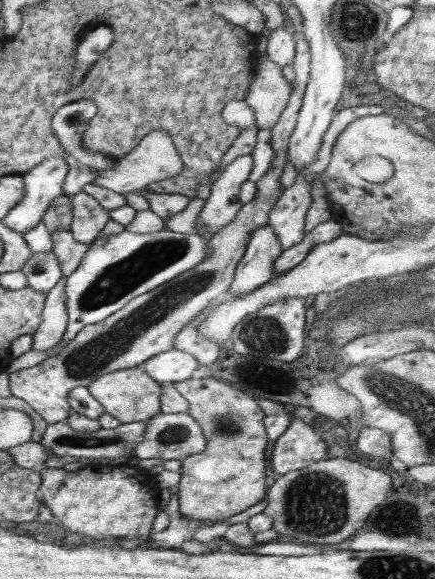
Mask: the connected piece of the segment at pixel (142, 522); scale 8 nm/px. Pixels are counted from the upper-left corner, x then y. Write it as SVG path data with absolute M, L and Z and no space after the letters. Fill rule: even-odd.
M93 463L85 468L48 468L38 473L42 476L39 497L49 507L55 518L79 534L91 538L103 536L145 536L152 530L151 524L159 514L159 489L153 475L137 466L118 466ZM77 470L77 472L73 472Z

